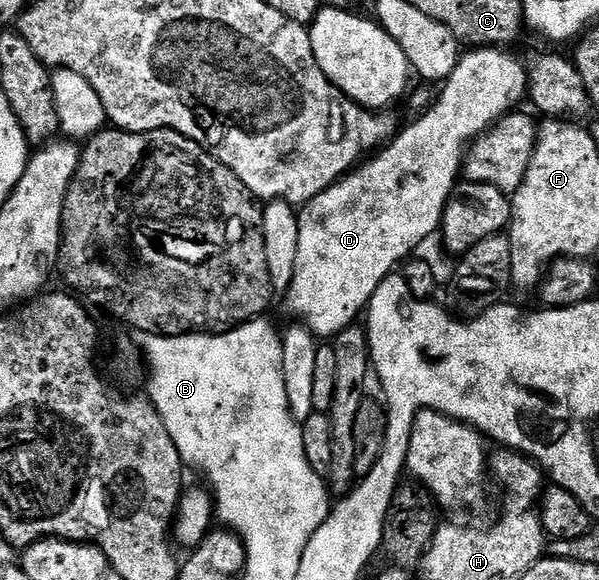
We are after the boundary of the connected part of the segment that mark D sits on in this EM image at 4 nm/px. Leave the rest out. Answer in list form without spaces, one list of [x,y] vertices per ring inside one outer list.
[[[507,48],[468,49],[466,53],[460,57],[457,68],[453,68],[453,72],[447,77],[446,82],[442,83],[440,90],[443,91],[440,92],[439,99],[428,108],[427,114],[421,115],[412,126],[404,125],[402,129],[396,133],[395,137],[386,143],[378,153],[368,157],[362,165],[352,169],[350,173],[340,178],[338,182],[333,183],[325,192],[318,194],[312,202],[307,203],[306,206],[298,211],[299,243],[297,244],[297,264],[295,265],[295,275],[291,281],[291,287],[285,291],[285,298],[287,298],[288,308],[299,317],[296,319],[301,320],[302,325],[306,326],[312,334],[323,340],[331,340],[334,339],[335,335],[343,331],[345,327],[352,325],[352,323],[358,319],[355,317],[357,317],[359,313],[360,317],[360,315],[368,309],[373,292],[377,292],[377,288],[383,285],[384,279],[392,277],[394,270],[391,269],[393,269],[395,265],[396,269],[404,260],[410,259],[412,255],[414,255],[418,245],[421,244],[421,240],[424,240],[424,238],[430,234],[434,234],[438,231],[439,222],[443,219],[445,204],[449,200],[451,191],[455,189],[461,178],[465,147],[474,142],[479,135],[490,130],[499,119],[504,118],[506,114],[512,113],[512,111],[518,107],[515,105],[517,105],[522,98],[524,101],[524,99],[528,97],[528,67],[525,65],[525,62],[523,66],[522,60],[514,58],[514,56],[510,54],[511,52],[512,51]]]

